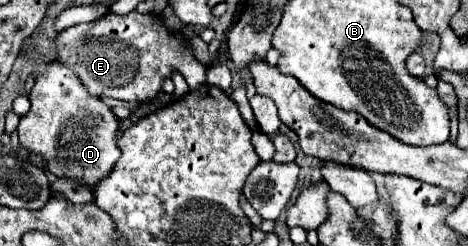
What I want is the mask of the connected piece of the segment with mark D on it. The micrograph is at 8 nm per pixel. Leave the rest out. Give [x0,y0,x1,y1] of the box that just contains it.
[18,60,122,190]

